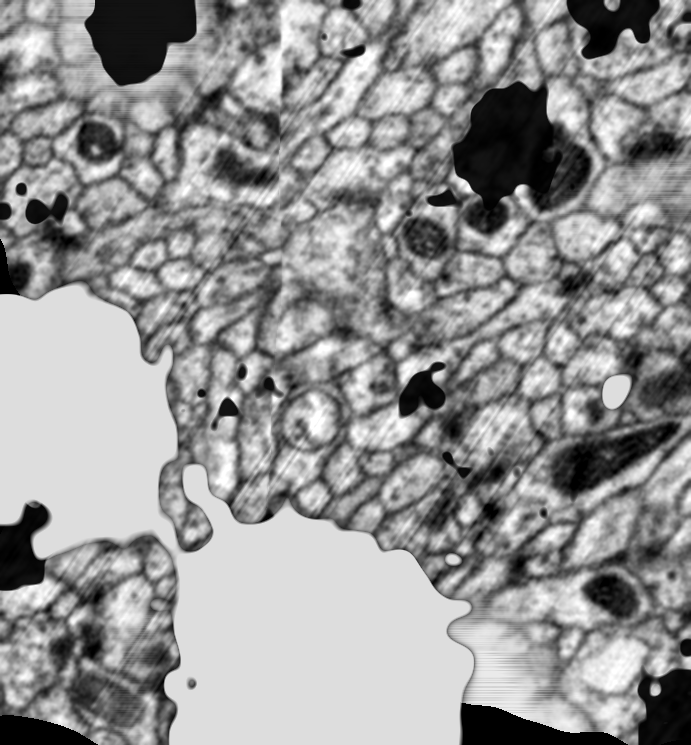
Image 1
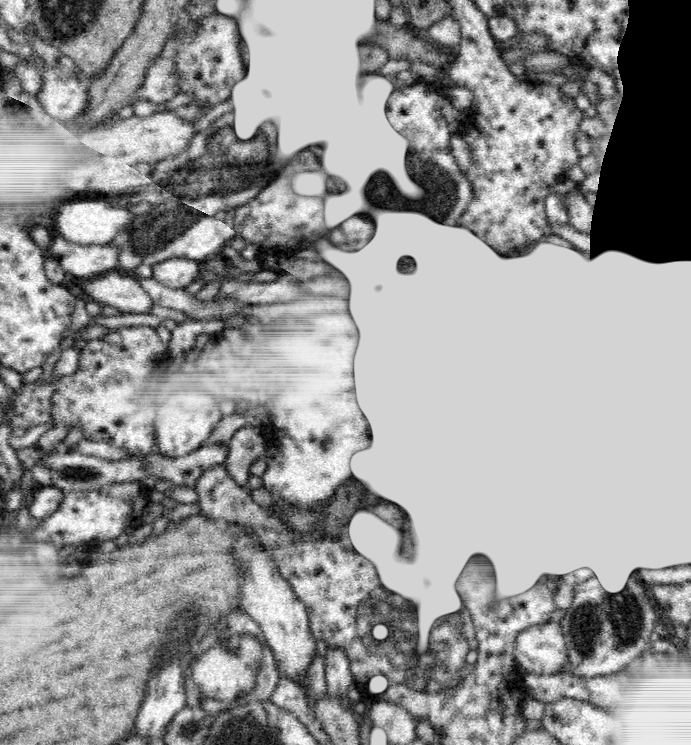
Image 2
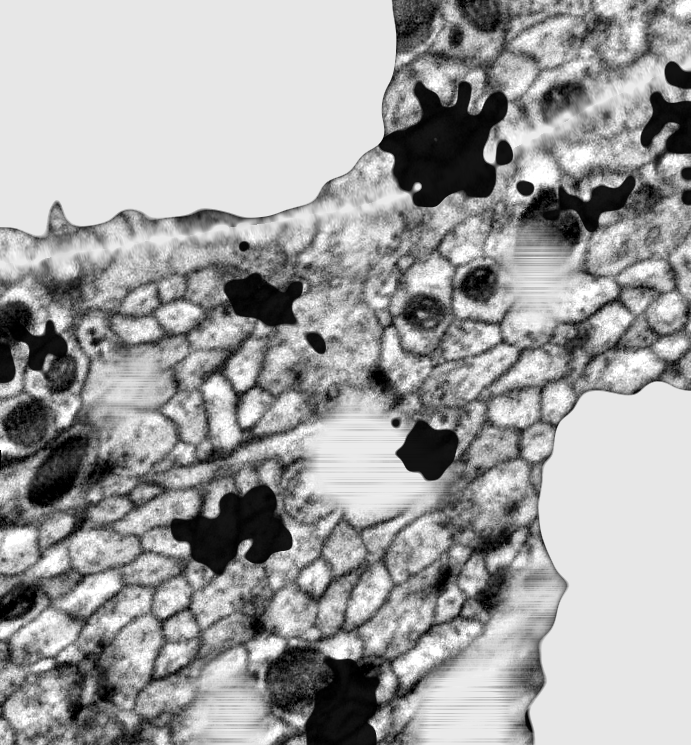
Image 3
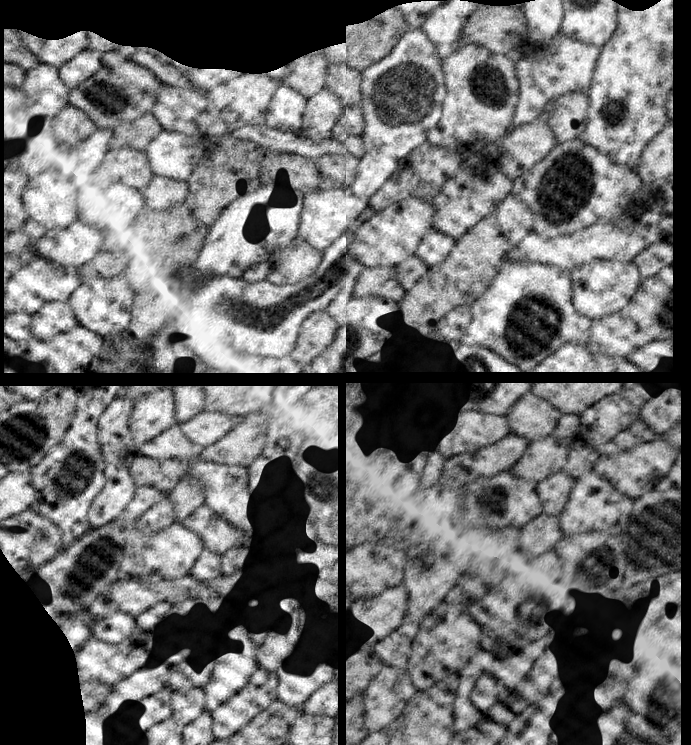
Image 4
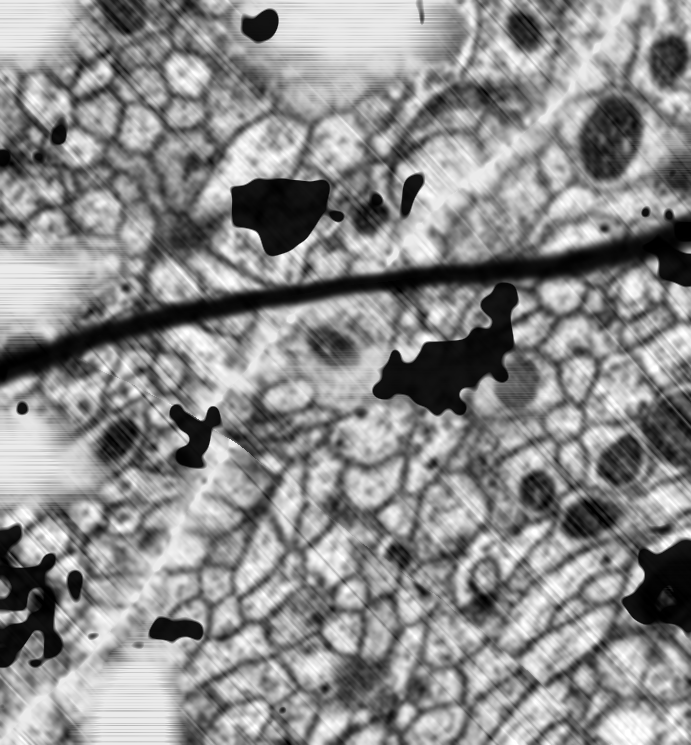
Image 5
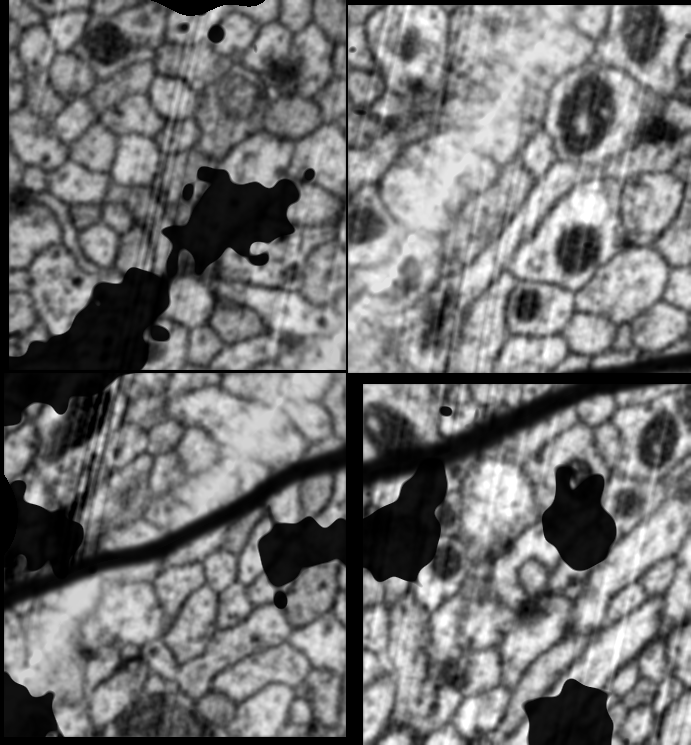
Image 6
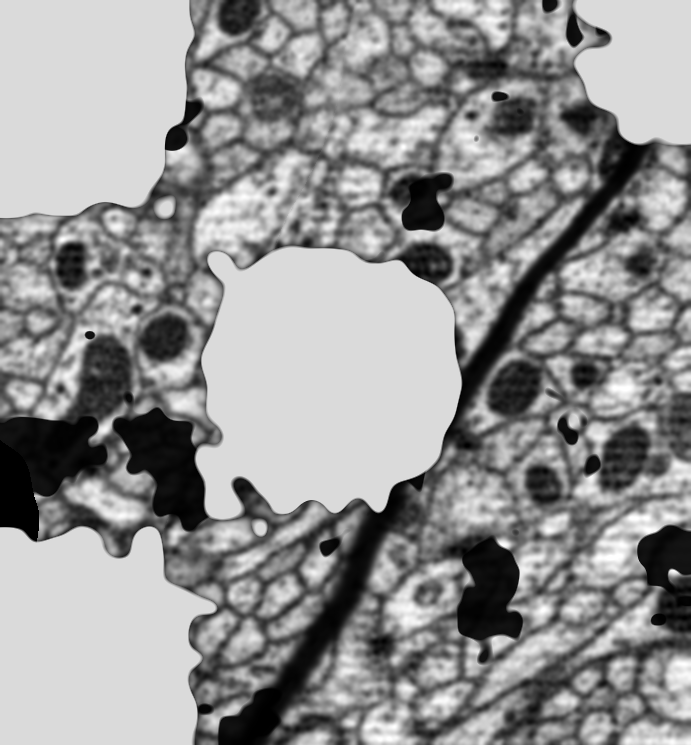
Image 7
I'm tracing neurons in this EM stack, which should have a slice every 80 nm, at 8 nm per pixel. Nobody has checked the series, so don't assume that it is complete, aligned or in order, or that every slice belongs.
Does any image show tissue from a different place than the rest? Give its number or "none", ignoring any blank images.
2

